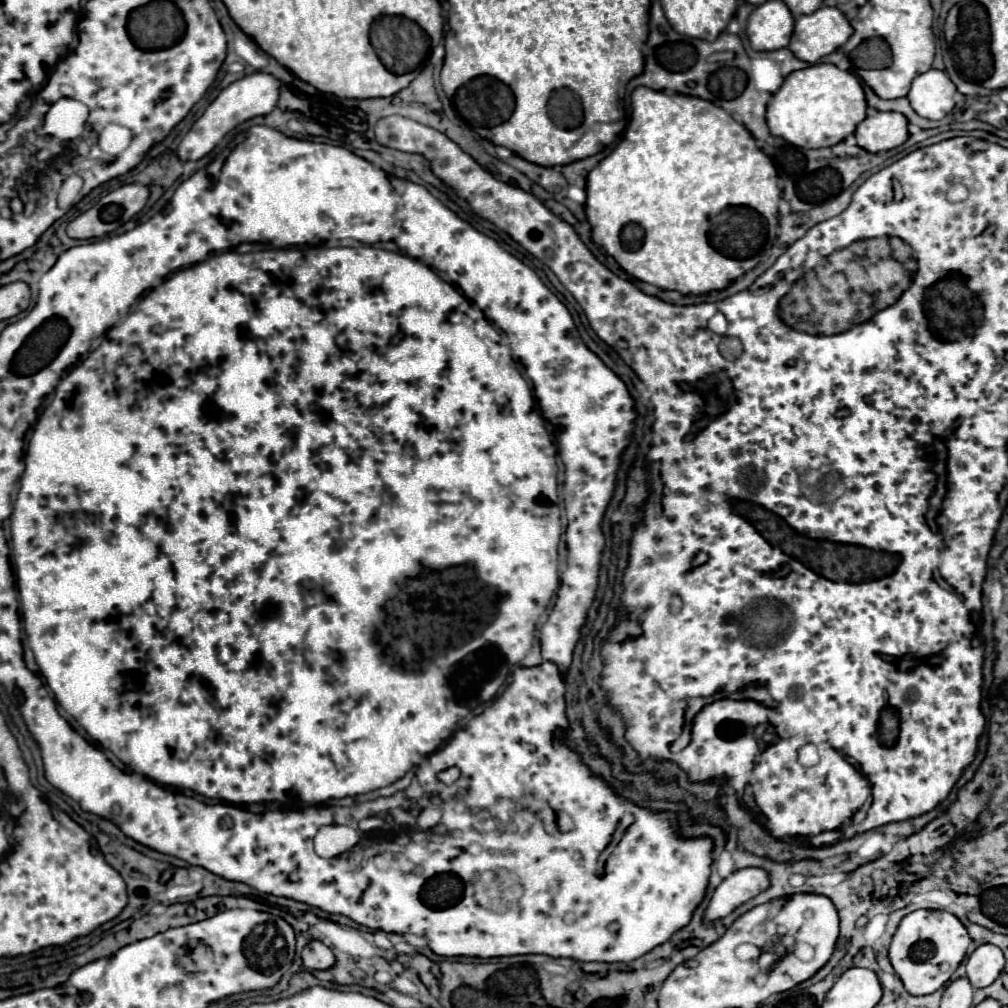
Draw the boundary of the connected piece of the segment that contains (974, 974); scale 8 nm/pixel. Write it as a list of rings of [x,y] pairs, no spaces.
[[[993,944],[979,946],[967,960],[967,980],[973,988],[985,988],[997,980],[1003,972],[1005,956]]]

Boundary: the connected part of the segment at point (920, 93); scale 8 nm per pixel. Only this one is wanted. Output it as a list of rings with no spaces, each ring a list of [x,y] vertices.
[[[931,68],[913,80],[907,98],[919,116],[927,120],[941,120],[953,110],[955,94],[957,88],[949,76],[941,70]]]

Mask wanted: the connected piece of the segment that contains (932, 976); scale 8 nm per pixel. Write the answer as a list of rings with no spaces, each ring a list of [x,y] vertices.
[[[915,910],[901,920],[889,946],[889,960],[909,994],[933,994],[957,970],[969,942],[965,926],[953,914],[945,910]]]

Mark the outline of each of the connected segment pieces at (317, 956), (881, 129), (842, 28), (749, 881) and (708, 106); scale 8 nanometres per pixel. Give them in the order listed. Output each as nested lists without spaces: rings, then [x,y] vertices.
[[[311,940],[303,948],[301,958],[303,958],[303,966],[307,970],[327,970],[327,968],[331,968],[335,964],[335,956],[333,956],[331,948],[325,946],[319,940]]]
[[[868,107],[865,120],[855,130],[855,138],[867,152],[891,150],[909,138],[907,124],[907,118],[899,112],[882,112]]]
[[[821,6],[813,14],[795,20],[789,50],[793,50],[803,62],[817,64],[823,56],[841,48],[851,34],[853,28],[841,10]]]
[[[743,868],[733,872],[729,878],[725,878],[719,888],[715,888],[705,912],[703,922],[713,922],[719,918],[725,918],[729,912],[733,912],[737,906],[759,894],[769,886],[767,872],[761,868]]]
[[[639,86],[631,94],[631,106],[633,112],[623,138],[615,150],[587,176],[585,212],[593,228],[593,240],[603,246],[627,274],[655,284],[657,288],[677,290],[681,294],[707,294],[713,290],[723,290],[729,282],[745,273],[741,261],[759,252],[763,246],[763,232],[755,232],[757,238],[747,240],[747,246],[731,248],[715,242],[715,236],[721,240],[721,234],[711,236],[711,230],[723,224],[719,222],[723,220],[721,214],[763,214],[769,226],[777,226],[781,190],[777,186],[775,166],[771,158],[757,146],[751,132],[709,100],[683,94],[665,94]]]

